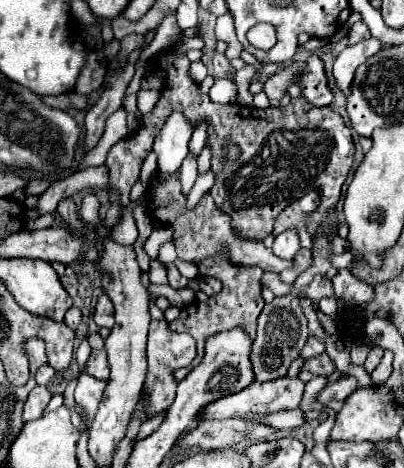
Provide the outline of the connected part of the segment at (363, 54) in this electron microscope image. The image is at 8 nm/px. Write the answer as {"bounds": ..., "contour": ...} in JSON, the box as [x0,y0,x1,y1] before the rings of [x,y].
{"bounds":[334,38,382,94],"contour":[[[368,38],[364,42],[358,42],[354,46],[348,46],[346,50],[340,52],[340,56],[336,58],[334,62],[334,78],[336,78],[336,84],[338,88],[348,94],[348,88],[350,88],[350,82],[354,78],[354,70],[366,60],[370,58],[372,54],[380,52],[382,48],[382,42],[378,38]]]}

